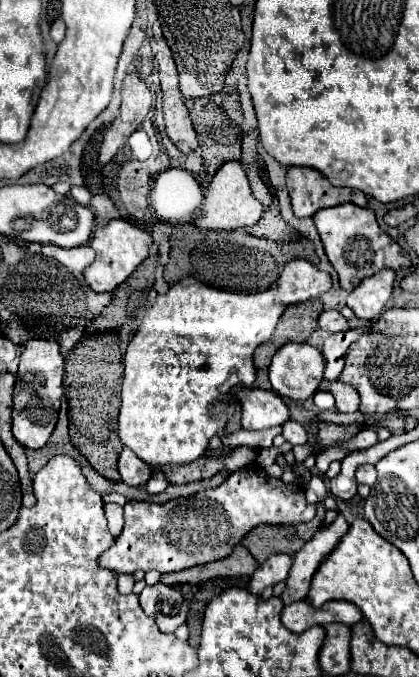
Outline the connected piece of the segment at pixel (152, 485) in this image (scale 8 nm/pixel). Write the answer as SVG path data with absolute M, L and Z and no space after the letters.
M155 470L153 476L151 476L151 480L149 480L143 488L145 488L149 494L157 494L157 492L163 492L167 486L169 486L169 480L165 478L165 474L159 472L159 470Z

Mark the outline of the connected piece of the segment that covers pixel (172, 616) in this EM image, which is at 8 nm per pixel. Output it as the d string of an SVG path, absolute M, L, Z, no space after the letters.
M161 582L155 586L145 586L139 600L143 612L157 622L161 632L175 632L185 622L189 612L181 592Z

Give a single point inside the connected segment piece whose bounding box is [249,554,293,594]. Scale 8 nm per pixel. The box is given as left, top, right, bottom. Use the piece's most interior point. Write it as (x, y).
(277, 567)

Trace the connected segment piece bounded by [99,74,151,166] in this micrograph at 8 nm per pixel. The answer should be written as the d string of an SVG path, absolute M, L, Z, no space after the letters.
M135 74L125 76L123 88L121 88L121 98L123 98L121 100L121 114L107 128L101 150L99 150L101 166L107 164L117 154L117 150L127 142L127 138L145 120L149 106L151 106L149 88Z

